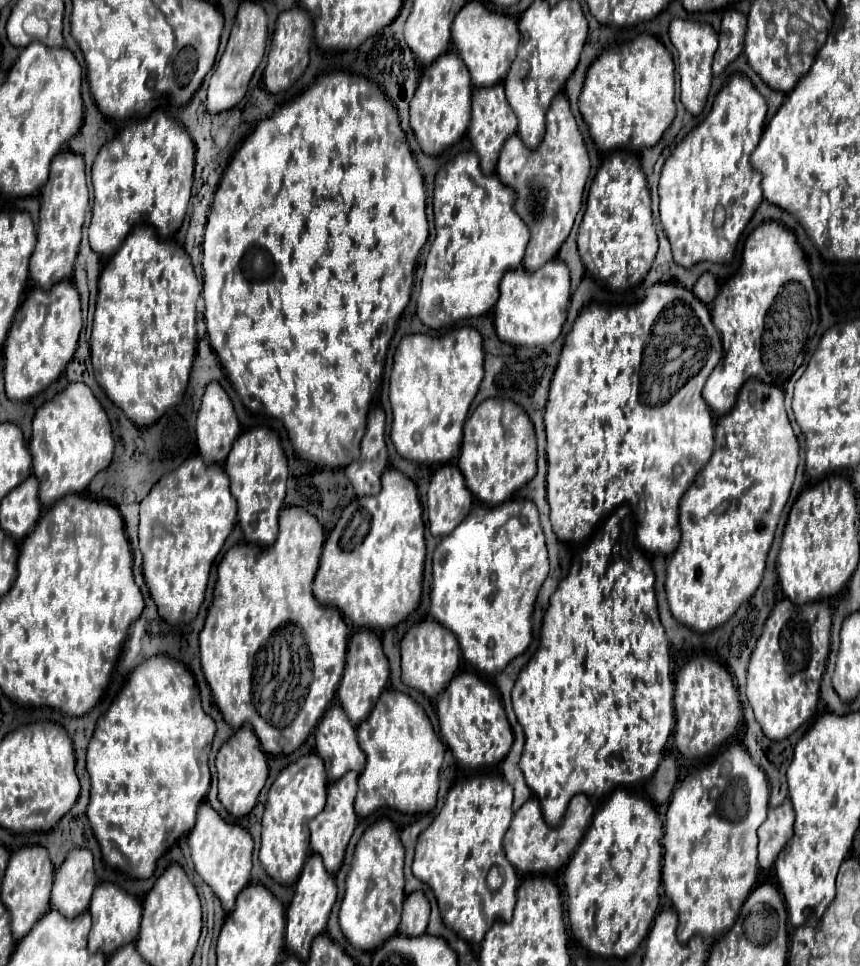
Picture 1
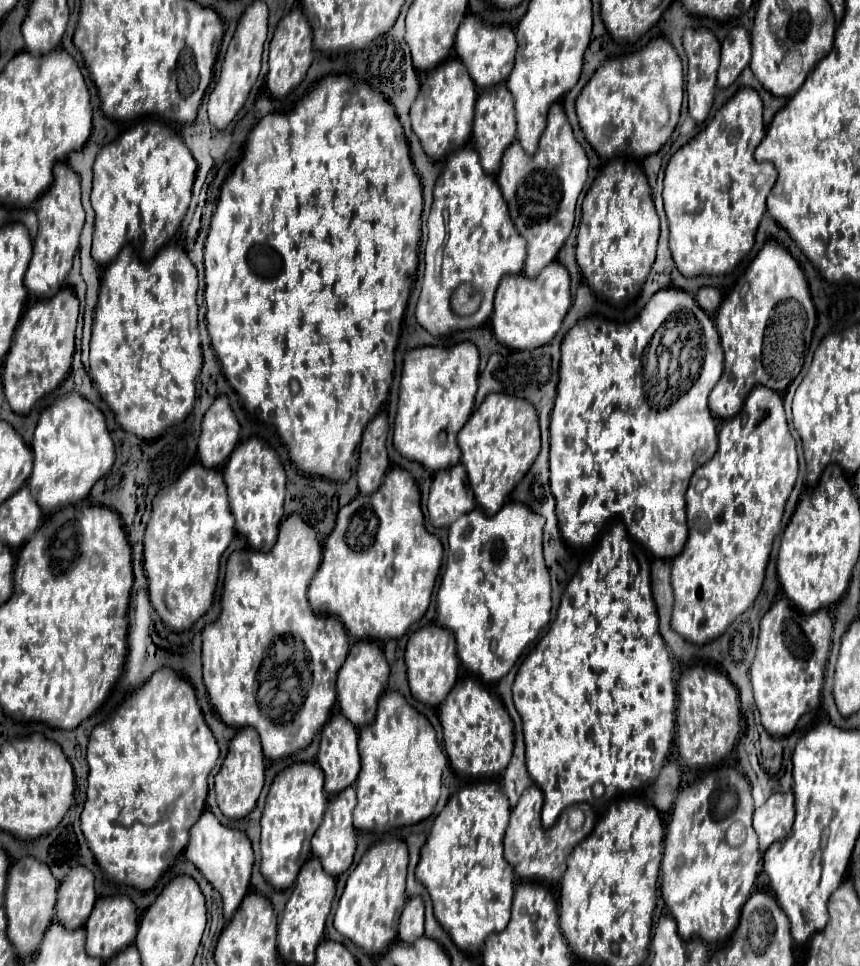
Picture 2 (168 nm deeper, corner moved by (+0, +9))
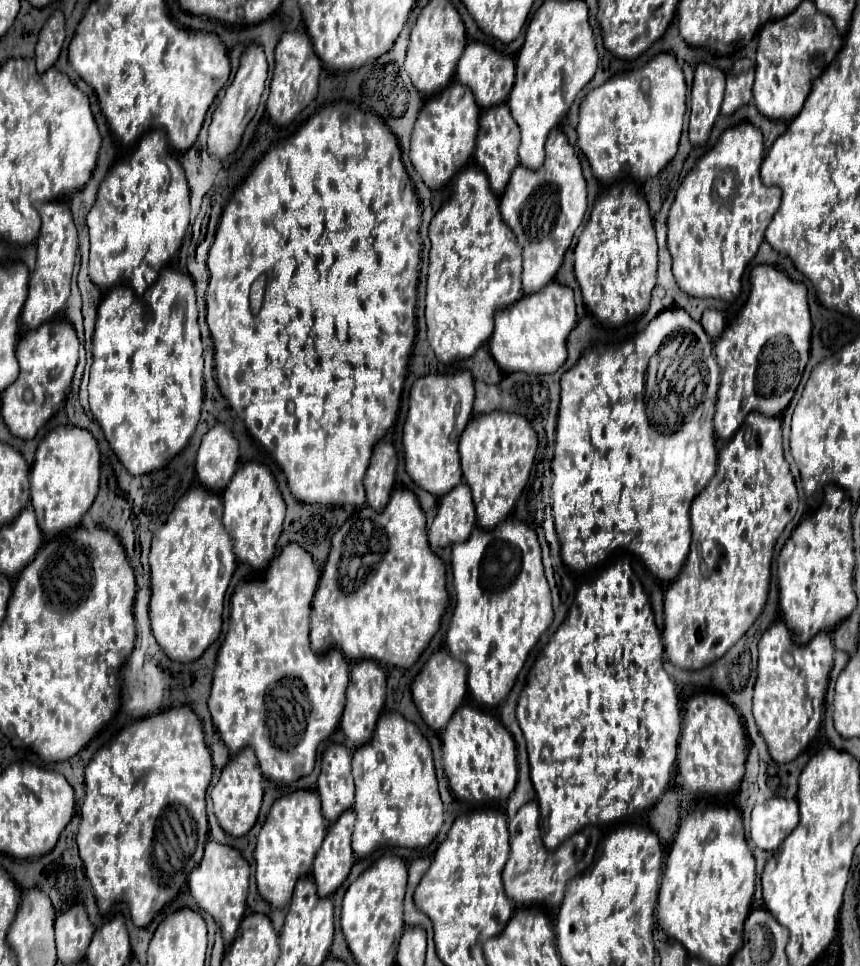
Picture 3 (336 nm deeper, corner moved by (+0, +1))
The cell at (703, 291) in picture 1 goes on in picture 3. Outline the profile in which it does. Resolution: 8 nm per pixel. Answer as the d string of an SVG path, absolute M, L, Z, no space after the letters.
M707 308L703 312L703 318L701 318L701 326L705 328L705 332L711 336L711 338L719 338L723 328L725 328L725 316L723 312L715 310L715 308Z

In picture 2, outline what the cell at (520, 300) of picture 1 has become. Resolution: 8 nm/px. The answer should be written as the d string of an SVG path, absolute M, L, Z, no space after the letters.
M551 262L537 278L527 278L525 274L505 276L497 288L491 316L491 328L497 342L509 350L535 350L549 344L571 308L569 286L569 272L559 262Z

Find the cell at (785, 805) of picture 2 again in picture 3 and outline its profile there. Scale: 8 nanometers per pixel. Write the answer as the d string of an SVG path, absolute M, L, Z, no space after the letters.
M771 798L763 804L757 804L751 814L751 840L761 850L777 850L779 844L795 830L799 822L799 810L797 800L785 800L785 798Z

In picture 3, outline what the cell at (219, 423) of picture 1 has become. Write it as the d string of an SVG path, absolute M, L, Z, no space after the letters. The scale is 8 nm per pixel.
M215 424L203 436L197 452L197 478L213 492L223 492L239 464L239 442L223 424Z

